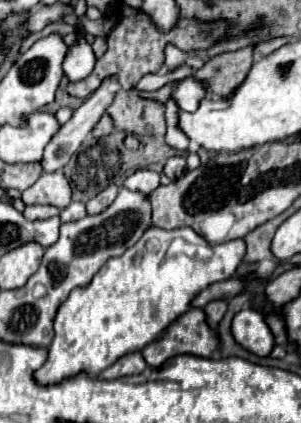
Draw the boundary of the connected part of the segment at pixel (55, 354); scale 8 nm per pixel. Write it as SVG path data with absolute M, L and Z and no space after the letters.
M149 228L141 240L129 248L119 258L109 258L105 266L99 270L99 274L93 276L91 284L87 288L75 288L71 296L61 304L57 318L55 318L55 338L49 346L49 358L47 362L35 372L37 382L41 384L57 384L65 378L71 378L79 372L89 372L97 376L105 368L109 368L115 360L119 360L125 354L143 350L147 344L159 340L167 326L171 326L171 320L177 320L191 308L191 300L207 288L213 282L221 282L231 278L237 272L237 266L241 264L245 256L245 240L237 238L231 242L223 242L213 246L213 256L207 262L191 260L183 254L179 256L167 256L167 248L173 238L185 238L191 244L203 244L203 238L193 228L179 228L179 230L163 230L163 228Z

